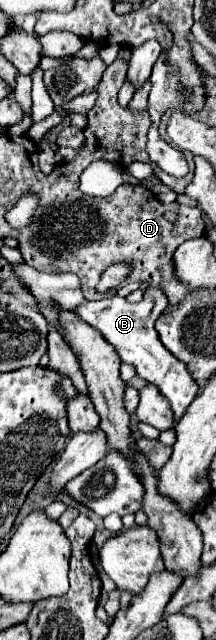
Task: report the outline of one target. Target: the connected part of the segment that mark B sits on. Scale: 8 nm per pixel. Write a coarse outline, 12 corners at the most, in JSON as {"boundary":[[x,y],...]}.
{"boundary":[[159,287],[139,303],[85,301],[95,327],[169,401],[175,423],[199,393],[187,367],[159,343],[169,307]]}

